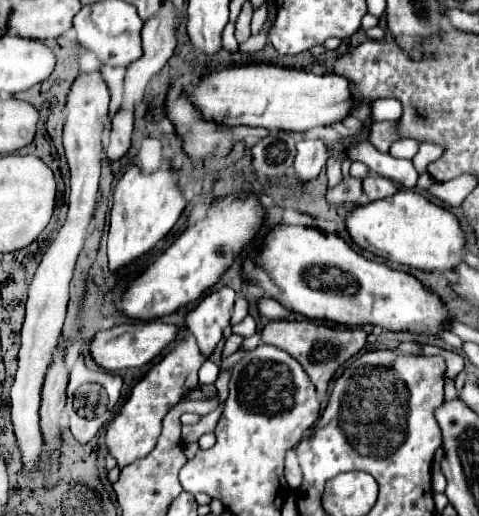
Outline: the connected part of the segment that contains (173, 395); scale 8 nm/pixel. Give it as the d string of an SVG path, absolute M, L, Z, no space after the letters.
M187 333L181 341L175 343L175 347L149 369L149 373L133 387L129 401L123 405L119 415L113 419L113 423L107 425L105 443L109 447L109 453L117 459L117 465L123 469L125 465L133 463L135 459L145 457L157 443L161 435L161 421L167 415L167 411L177 405L187 393L195 391L199 385L197 373L199 367L205 363L205 355L199 351L197 341L191 333Z

